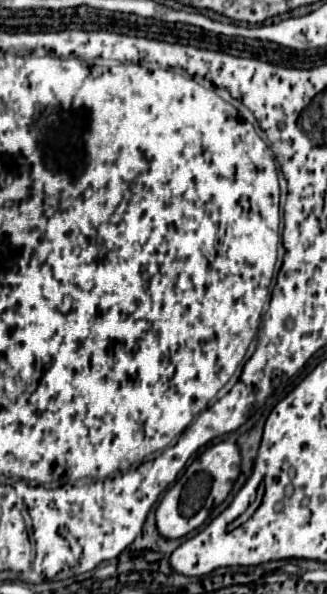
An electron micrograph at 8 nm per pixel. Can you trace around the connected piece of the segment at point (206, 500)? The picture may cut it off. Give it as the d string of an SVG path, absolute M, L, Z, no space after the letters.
M219 441L207 447L201 455L193 459L193 463L185 469L179 481L175 481L167 493L163 495L157 507L157 529L167 539L179 539L195 529L199 529L209 517L211 509L223 503L233 489L233 483L239 477L241 455L239 447L231 441Z

